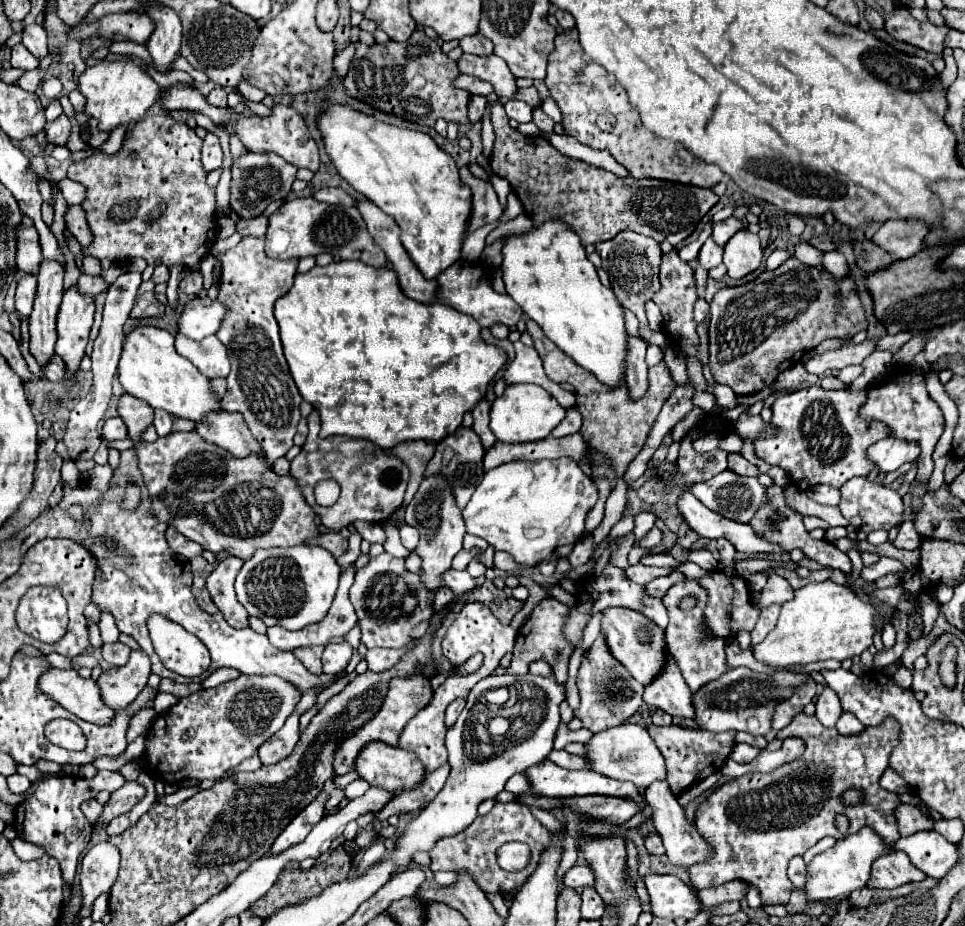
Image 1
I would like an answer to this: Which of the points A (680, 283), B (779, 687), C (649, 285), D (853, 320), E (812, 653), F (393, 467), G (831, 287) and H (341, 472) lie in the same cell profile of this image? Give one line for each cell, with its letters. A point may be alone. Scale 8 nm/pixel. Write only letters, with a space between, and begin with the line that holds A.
A
B
C
D G
E
F H

